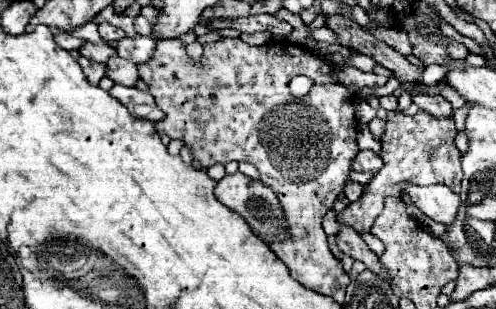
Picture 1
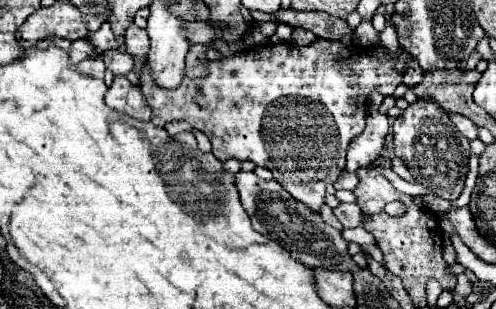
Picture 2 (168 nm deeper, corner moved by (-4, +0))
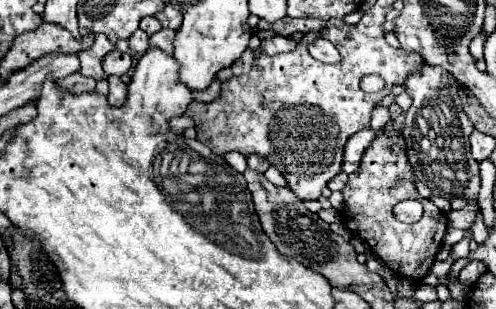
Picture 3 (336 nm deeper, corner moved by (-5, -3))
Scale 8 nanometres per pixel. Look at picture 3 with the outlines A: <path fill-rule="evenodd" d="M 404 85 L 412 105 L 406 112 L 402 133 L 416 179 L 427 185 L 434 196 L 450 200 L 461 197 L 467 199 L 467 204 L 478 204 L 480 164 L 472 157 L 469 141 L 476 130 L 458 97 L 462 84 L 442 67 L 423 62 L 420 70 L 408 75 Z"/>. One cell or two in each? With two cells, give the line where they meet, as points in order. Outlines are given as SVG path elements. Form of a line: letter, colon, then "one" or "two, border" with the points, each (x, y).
A: one

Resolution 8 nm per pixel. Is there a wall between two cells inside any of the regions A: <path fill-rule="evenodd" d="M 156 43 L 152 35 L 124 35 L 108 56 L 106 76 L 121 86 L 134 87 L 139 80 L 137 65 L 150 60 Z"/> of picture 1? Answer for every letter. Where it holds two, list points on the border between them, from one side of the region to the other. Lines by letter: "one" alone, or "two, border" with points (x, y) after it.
A: two, border (113, 53), (130, 59), (137, 64)

